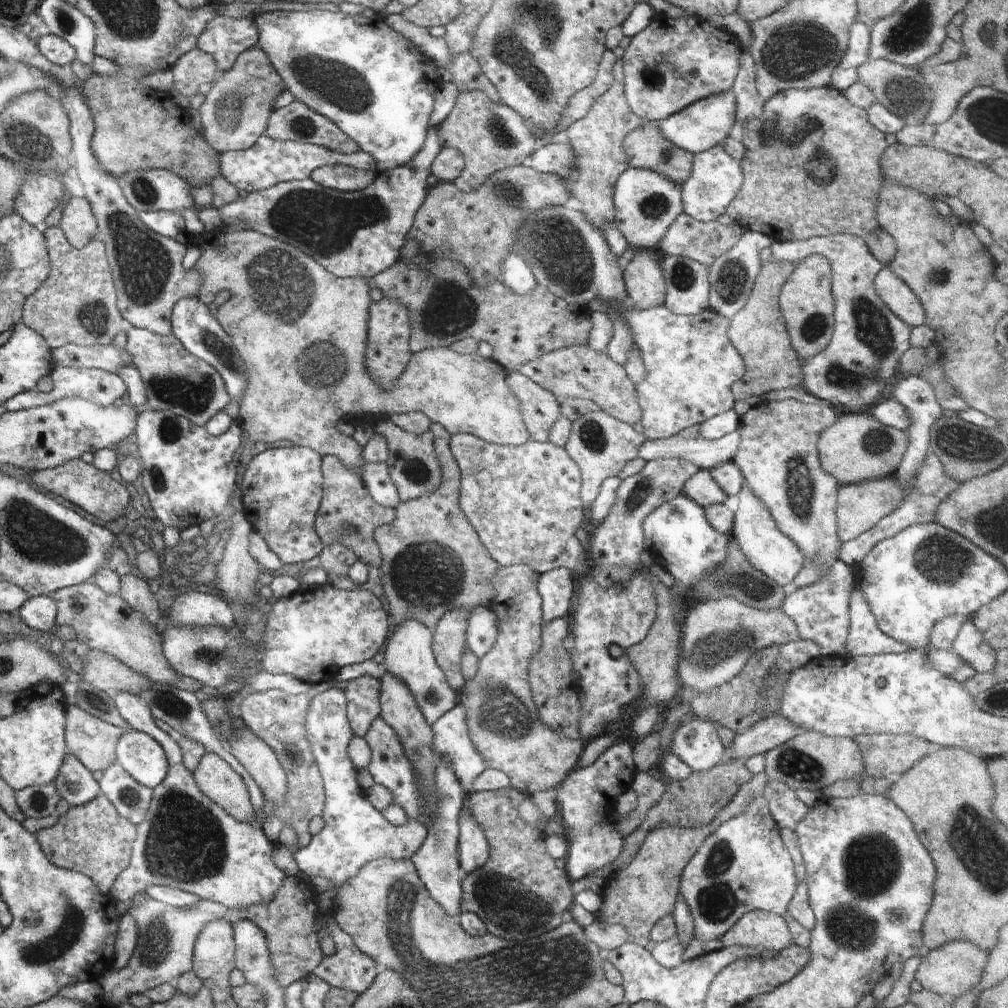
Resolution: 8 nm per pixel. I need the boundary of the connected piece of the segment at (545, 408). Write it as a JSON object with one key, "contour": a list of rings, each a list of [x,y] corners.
{"contour":[[[518,371],[507,373],[506,382],[521,402],[523,421],[531,438],[548,442],[552,425],[562,415],[559,398]]]}

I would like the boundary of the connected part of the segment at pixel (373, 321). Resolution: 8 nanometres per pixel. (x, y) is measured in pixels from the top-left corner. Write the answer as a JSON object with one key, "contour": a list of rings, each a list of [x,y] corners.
{"contour":[[[384,299],[369,308],[366,366],[371,377],[383,389],[389,389],[406,368],[413,352],[409,349],[412,332],[409,311],[396,301]]]}

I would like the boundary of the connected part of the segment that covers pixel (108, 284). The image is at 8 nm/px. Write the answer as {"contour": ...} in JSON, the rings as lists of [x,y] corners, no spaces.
{"contour":[[[60,226],[48,228],[46,238],[50,238],[54,274],[50,274],[50,282],[26,302],[26,318],[21,318],[20,322],[43,336],[51,349],[70,344],[81,347],[110,345],[122,328],[122,316],[116,308],[116,290],[104,244],[92,240],[82,250],[74,250]]]}

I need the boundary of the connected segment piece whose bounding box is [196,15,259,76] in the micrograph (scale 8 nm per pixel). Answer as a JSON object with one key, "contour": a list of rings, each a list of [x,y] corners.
{"contour":[[[214,15],[199,34],[196,48],[215,58],[219,76],[236,62],[240,53],[255,46],[258,33],[254,20]]]}

